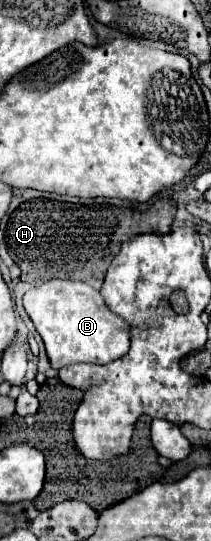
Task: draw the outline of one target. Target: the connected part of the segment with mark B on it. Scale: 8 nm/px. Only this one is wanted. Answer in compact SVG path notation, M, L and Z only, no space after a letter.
M62 279L46 281L40 287L34 287L34 289L26 291L24 309L30 315L30 319L34 321L36 331L40 333L40 337L46 345L50 365L56 371L66 367L66 365L72 365L72 363L110 363L110 361L116 361L116 359L124 357L130 349L128 323L122 317L114 315L106 307L106 303L102 301L102 295L82 281L62 281Z

